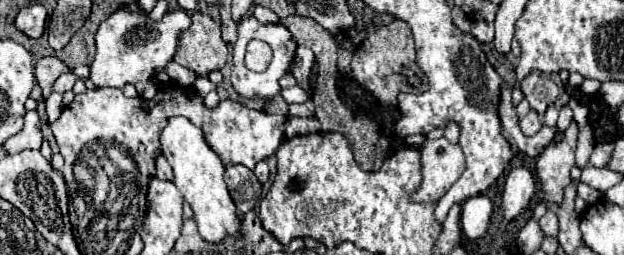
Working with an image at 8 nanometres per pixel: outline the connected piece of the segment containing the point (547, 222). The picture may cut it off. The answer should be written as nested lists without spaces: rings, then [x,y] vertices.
[[[546,212],[542,218],[540,218],[540,226],[544,230],[546,236],[556,236],[558,234],[558,218],[554,216],[554,212]]]

